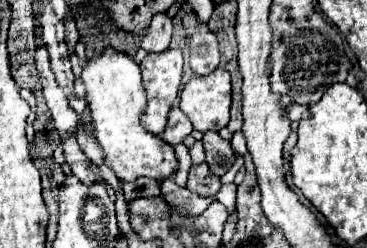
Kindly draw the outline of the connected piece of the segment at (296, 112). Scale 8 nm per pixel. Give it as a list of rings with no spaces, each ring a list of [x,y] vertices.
[[[291,104],[291,106],[287,108],[287,114],[289,114],[289,118],[291,118],[293,122],[303,120],[303,118],[311,118],[307,106],[299,106],[299,104]]]

